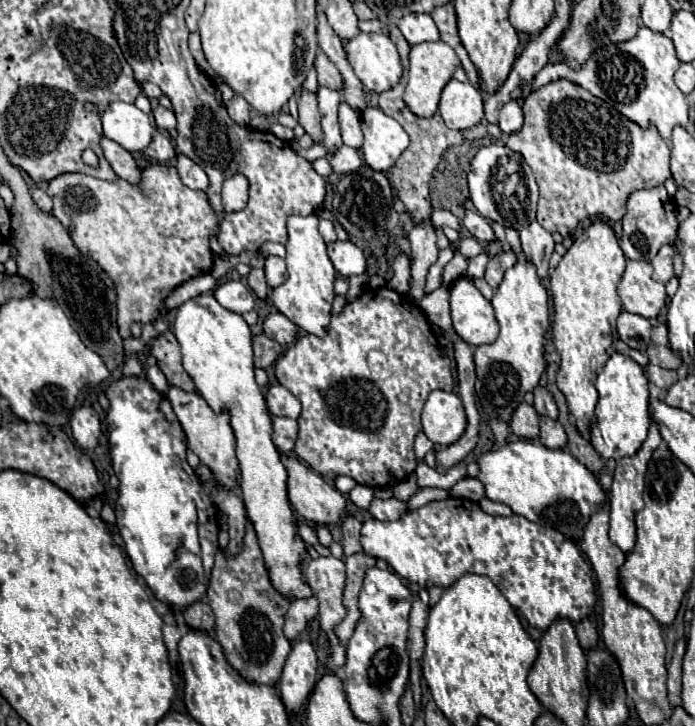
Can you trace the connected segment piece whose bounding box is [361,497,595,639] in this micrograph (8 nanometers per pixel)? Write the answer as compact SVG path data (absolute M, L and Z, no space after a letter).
M445 499L445 501L431 501L411 513L405 513L397 521L377 521L369 519L361 527L361 549L365 555L387 561L389 567L395 569L397 575L403 579L417 583L419 587L433 587L445 585L449 587L465 573L485 575L487 571L501 571L503 563L509 567L505 573L505 585L497 585L503 597L515 609L521 625L533 639L541 639L545 629L557 619L569 619L577 625L581 619L589 617L595 607L595 587L591 579L591 567L583 559L577 545L559 531L551 527L541 527L531 523L525 517L511 515L511 517L493 517L481 511L481 507L467 499Z

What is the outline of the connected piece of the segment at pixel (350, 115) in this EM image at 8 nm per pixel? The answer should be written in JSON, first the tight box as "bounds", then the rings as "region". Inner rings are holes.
{"bounds":[339,101,363,149],"region":[[[341,101],[341,107],[339,107],[339,125],[341,125],[343,143],[359,149],[361,143],[363,143],[359,113],[353,107],[349,107],[345,101]]]}

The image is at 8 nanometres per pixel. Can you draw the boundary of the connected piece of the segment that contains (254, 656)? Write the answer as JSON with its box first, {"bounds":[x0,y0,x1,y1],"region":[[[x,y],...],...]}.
{"bounds":[207,523,291,683],"region":[[[251,523],[245,527],[243,545],[235,557],[227,557],[223,549],[217,551],[207,597],[215,615],[215,639],[225,649],[231,667],[237,669],[247,681],[277,683],[291,651],[291,643],[283,635],[289,597],[271,585],[267,569],[263,573],[263,555]]]}

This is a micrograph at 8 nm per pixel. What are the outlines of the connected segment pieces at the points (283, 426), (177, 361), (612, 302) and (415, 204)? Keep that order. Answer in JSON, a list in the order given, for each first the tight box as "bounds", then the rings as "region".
[{"bounds":[271,417,297,453],"region":[[[271,417],[273,421],[273,443],[281,453],[291,453],[297,439],[297,421],[289,417]]]},{"bounds":[151,333,195,391],"region":[[[163,333],[151,343],[151,353],[157,357],[159,367],[167,375],[167,381],[171,385],[179,385],[185,391],[195,391],[195,385],[191,377],[185,373],[181,365],[181,351],[179,343],[173,333]]]},{"bounds":[549,219,627,427],"region":[[[597,219],[585,229],[581,237],[573,241],[571,249],[563,255],[549,281],[553,297],[553,343],[561,355],[557,387],[565,395],[569,413],[587,427],[591,425],[597,405],[595,379],[613,353],[613,327],[621,313],[617,283],[625,271],[625,263],[627,259],[611,225]]]},{"bounds":[377,25,463,223],"region":[[[391,25],[389,37],[391,37],[393,43],[397,45],[397,51],[399,51],[399,55],[401,55],[401,63],[403,63],[403,67],[405,67],[405,73],[403,73],[403,79],[401,79],[395,87],[391,87],[389,91],[379,93],[377,105],[379,105],[379,109],[381,109],[385,115],[393,117],[393,119],[407,131],[407,135],[409,135],[409,139],[411,139],[409,147],[401,153],[401,157],[397,159],[397,163],[393,165],[393,169],[389,171],[389,179],[391,179],[391,185],[393,185],[395,195],[405,203],[411,219],[413,219],[415,223],[421,223],[421,221],[427,221],[429,215],[431,215],[429,179],[431,179],[435,167],[439,165],[441,155],[445,153],[445,149],[449,149],[449,147],[453,147],[453,145],[461,145],[461,143],[463,143],[463,135],[461,135],[461,131],[449,129],[449,127],[443,123],[443,119],[441,119],[439,113],[435,113],[435,115],[429,117],[429,119],[423,119],[423,117],[413,115],[413,113],[407,109],[407,105],[405,105],[405,101],[403,101],[403,89],[405,89],[405,75],[407,75],[407,67],[409,67],[409,59],[407,59],[409,43],[405,41],[405,37],[401,35],[401,31],[399,31],[395,25]]]}]

